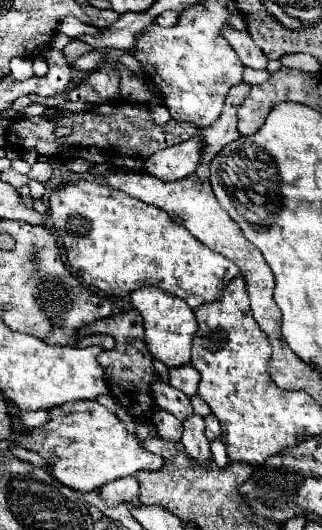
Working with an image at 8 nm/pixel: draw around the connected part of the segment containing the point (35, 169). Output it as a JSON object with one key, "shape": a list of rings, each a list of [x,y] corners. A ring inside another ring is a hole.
{"shape":[[[34,162],[28,178],[46,184],[46,182],[52,178],[52,164],[50,164],[50,162]]]}

